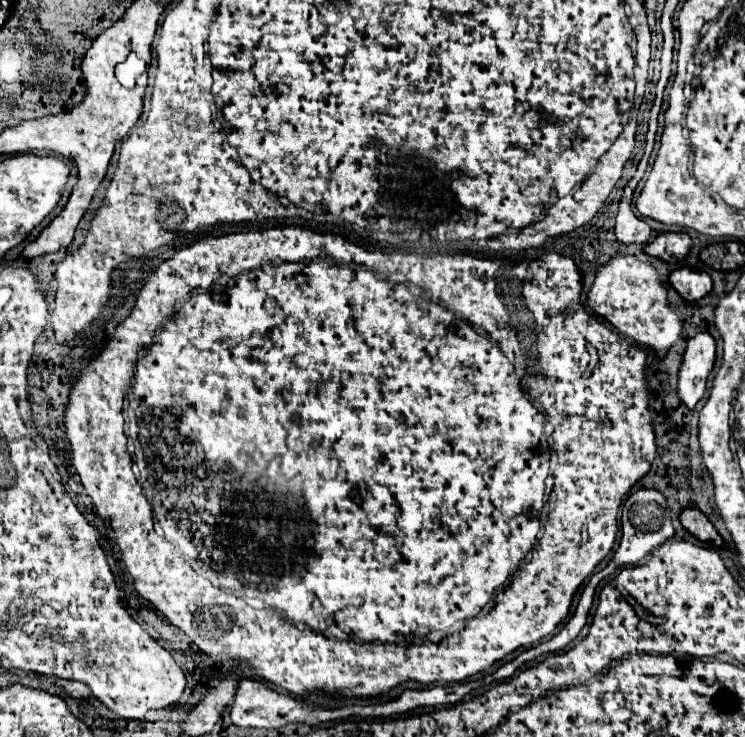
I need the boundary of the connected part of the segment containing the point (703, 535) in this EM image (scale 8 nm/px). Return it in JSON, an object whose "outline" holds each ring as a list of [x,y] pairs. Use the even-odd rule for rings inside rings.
{"outline":[[[685,509],[681,513],[681,523],[689,533],[693,533],[703,543],[709,543],[713,547],[725,547],[723,537],[717,533],[713,523],[699,509]]]}

